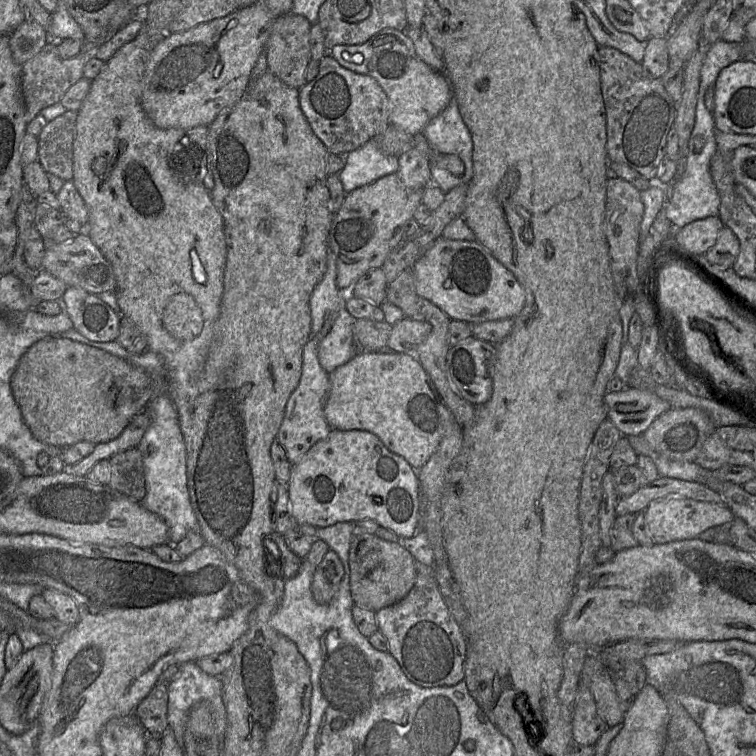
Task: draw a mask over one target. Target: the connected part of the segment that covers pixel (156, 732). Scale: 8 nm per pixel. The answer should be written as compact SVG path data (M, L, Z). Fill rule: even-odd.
M158 681L134 713L150 736L162 737L168 728L168 683Z

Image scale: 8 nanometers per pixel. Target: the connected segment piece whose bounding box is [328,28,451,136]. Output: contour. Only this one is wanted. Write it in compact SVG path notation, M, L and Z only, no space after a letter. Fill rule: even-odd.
M385 28L363 44L336 45L328 51L328 54L341 66L374 78L385 91L391 103L390 123L412 136L423 133L425 126L450 103L451 91L447 84L447 76L445 73L434 70L417 56L415 46L406 32Z

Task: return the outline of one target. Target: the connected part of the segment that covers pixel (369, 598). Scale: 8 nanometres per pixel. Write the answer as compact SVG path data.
M376 534L352 536L348 560L353 602L374 612L401 601L417 579L416 560L411 553L398 542L382 540Z

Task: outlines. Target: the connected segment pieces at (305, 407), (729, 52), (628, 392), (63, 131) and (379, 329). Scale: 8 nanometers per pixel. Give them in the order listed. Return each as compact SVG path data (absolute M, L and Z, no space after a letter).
M310 337L303 349L299 383L288 399L283 421L277 434L277 439L284 447L286 456L292 465L298 463L332 429L324 414L324 403L329 386L329 373L322 368L318 359L318 340Z
M719 39L710 45L701 68L698 92L706 92L709 87L714 87L720 71L729 64L743 58L741 44Z
M625 387L604 396L607 418L622 436L642 436L661 414L672 407L651 390Z
M65 111L46 123L37 136L38 159L47 174L63 181L73 176L73 141L76 132L77 111Z
M356 319L354 322L355 342L363 351L388 350L387 343L391 330L392 325L386 321Z

